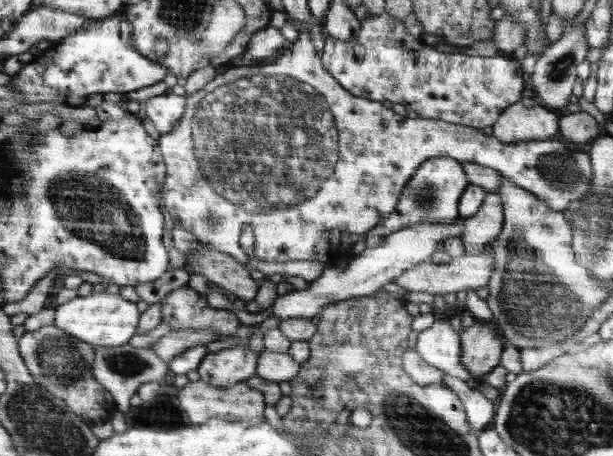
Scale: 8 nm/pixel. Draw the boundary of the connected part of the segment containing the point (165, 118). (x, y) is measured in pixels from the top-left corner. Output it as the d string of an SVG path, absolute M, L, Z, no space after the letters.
M167 91L160 96L149 98L142 103L145 107L147 118L156 126L160 134L170 132L182 120L186 112L185 96L179 96Z

